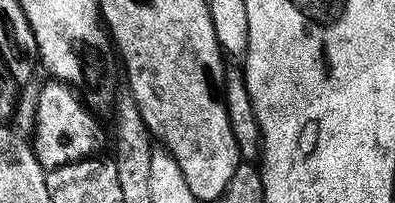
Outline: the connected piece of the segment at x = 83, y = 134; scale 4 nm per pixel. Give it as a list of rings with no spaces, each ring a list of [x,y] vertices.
[[[51,79],[48,82],[47,86],[44,84],[39,90],[33,130],[35,158],[45,171],[92,156],[96,152],[95,144],[99,141],[99,129],[95,126],[96,114],[87,108],[80,94],[62,81]]]

